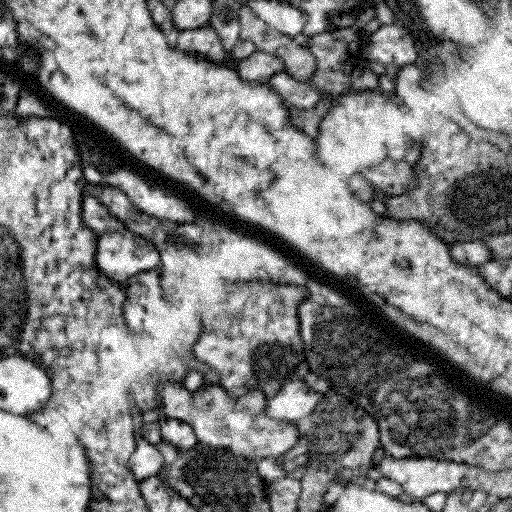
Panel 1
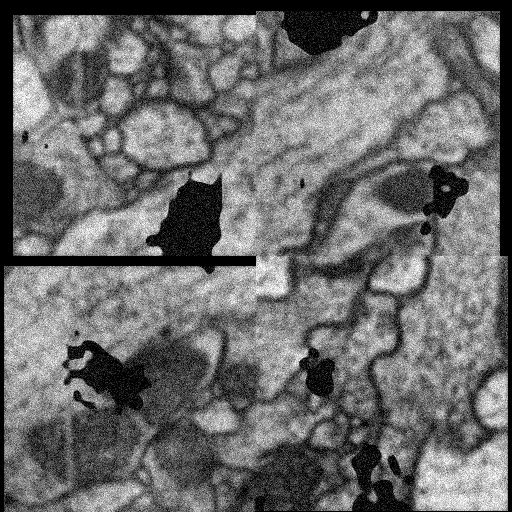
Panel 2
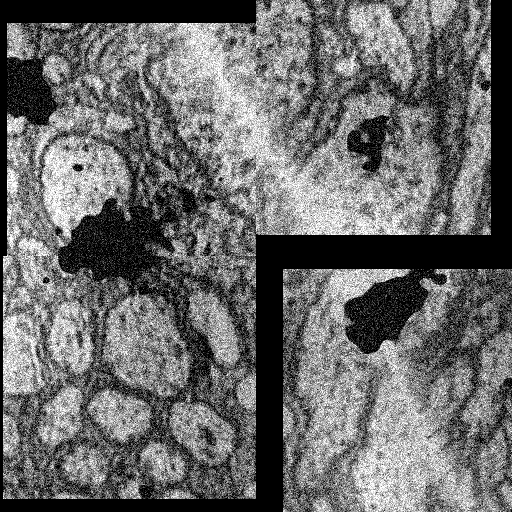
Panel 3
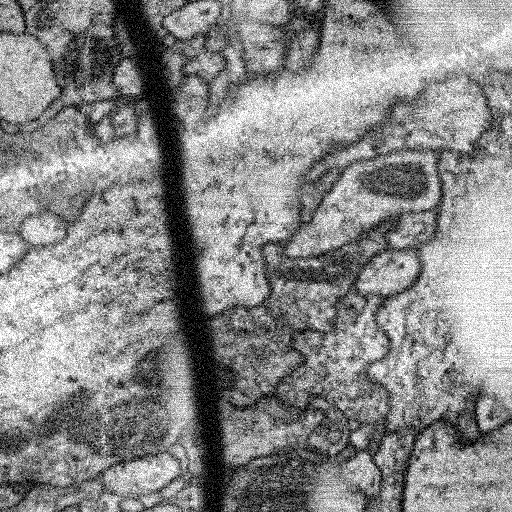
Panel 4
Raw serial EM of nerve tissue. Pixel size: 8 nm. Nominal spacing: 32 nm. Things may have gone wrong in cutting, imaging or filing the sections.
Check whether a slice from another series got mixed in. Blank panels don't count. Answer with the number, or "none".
3

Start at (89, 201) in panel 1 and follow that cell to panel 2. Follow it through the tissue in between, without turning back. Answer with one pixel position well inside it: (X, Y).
(423, 245)

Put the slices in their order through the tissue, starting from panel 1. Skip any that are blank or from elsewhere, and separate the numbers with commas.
1, 2, 4

